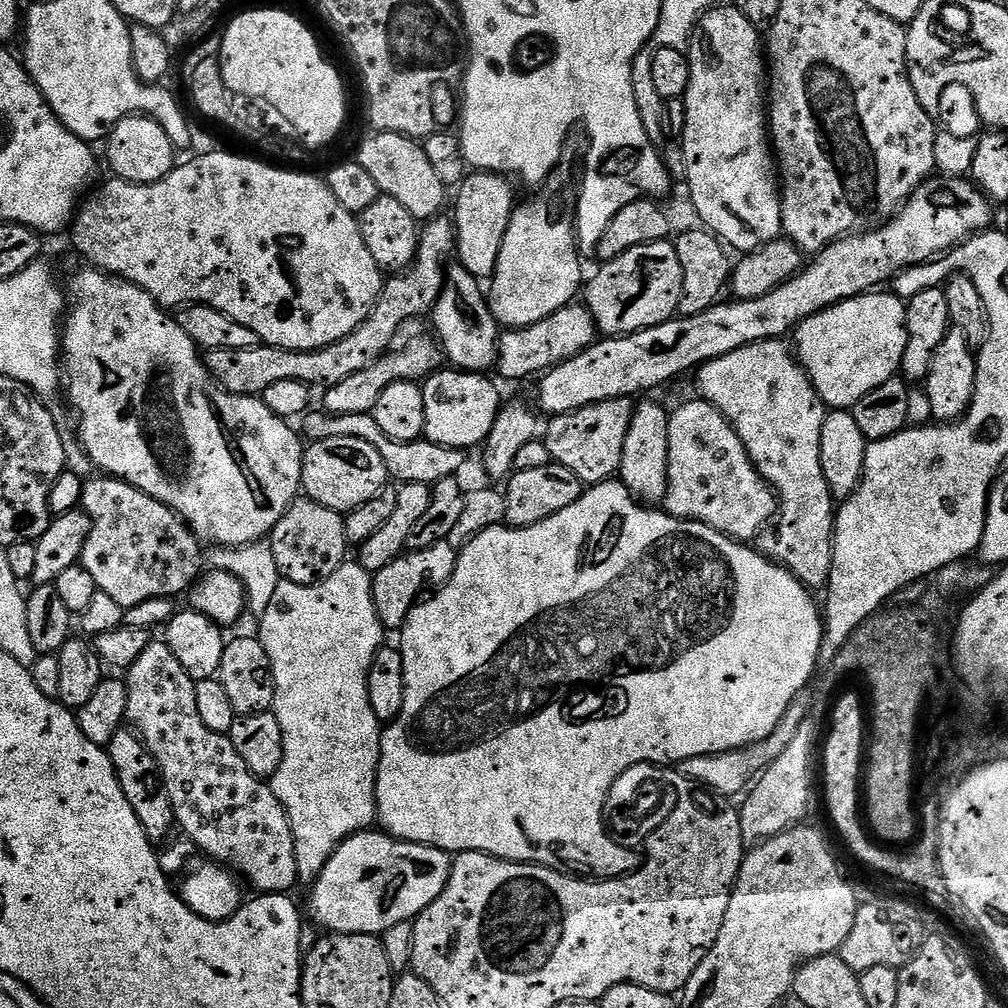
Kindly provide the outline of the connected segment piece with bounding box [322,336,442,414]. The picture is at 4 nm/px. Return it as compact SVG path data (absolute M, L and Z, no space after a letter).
M420 336L417 340L412 340L405 346L401 352L397 350L389 351L370 365L366 370L362 370L358 374L354 374L350 378L346 378L341 384L333 384L327 389L328 392L324 396L323 411L330 414L366 414L372 411L372 407L378 402L378 398L382 394L382 390L386 390L386 386L390 386L394 382L402 382L410 380L413 382L423 381L432 375L433 372L439 372L442 368L442 349L435 339Z

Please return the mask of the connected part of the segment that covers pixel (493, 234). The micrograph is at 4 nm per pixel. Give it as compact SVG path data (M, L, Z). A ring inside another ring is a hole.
M476 170L469 173L456 190L456 212L452 214L456 226L456 258L464 269L479 280L491 279L496 272L502 239L516 209L511 184L513 183L503 173Z

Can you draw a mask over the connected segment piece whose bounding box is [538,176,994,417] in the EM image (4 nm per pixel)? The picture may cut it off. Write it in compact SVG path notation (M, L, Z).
M962 176L929 178L912 191L910 199L891 220L828 244L811 257L809 268L807 265L799 274L762 298L732 298L729 304L718 302L710 310L702 310L702 314L673 318L653 328L632 332L629 336L597 339L585 352L563 360L539 377L539 411L548 412L549 417L561 416L623 396L636 398L651 393L648 392L651 388L683 372L699 369L701 364L722 354L730 354L759 340L787 337L787 332L789 335L815 312L879 289L902 270L937 259L977 232L991 229L992 211L992 201L971 179Z

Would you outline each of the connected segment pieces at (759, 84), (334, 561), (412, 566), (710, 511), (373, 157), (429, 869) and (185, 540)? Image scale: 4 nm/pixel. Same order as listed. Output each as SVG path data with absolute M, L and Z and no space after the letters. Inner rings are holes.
M725 6L723 8L711 8L700 18L698 31L690 45L690 86L684 93L684 109L686 110L686 126L682 143L684 143L684 172L688 175L688 192L692 195L692 204L700 215L699 223L709 232L716 233L721 241L729 249L737 253L747 254L761 248L763 244L769 244L771 240L779 240L782 236L780 227L780 186L778 183L778 165L774 159L774 149L770 143L770 120L766 115L766 52L762 47L762 36L758 33L757 25L752 24L735 8Z
M297 498L286 510L286 514L282 514L278 526L274 526L270 547L284 580L295 584L322 582L346 563L347 556L344 555L350 549L350 541L346 534L344 516L313 500Z
M440 540L429 548L405 551L394 562L390 562L390 566L386 566L383 570L373 575L372 593L374 594L374 606L376 607L378 618L384 623L385 629L399 630L404 627L410 610L418 603L421 597L431 588L442 587L454 574L457 555L457 545L452 545L452 542L448 540Z
M695 399L681 408L673 407L668 418L668 493L663 507L678 518L697 520L734 540L755 541L777 515L776 494L757 474L728 419L707 400Z
M376 132L360 144L358 162L378 182L378 190L390 198L398 198L418 222L427 222L443 213L446 189L442 178L430 167L423 143L397 132Z
M383 830L356 832L348 840L343 840L334 850L330 862L320 872L315 884L311 885L312 916L329 933L366 934L380 936L390 926L398 922L415 921L442 890L452 873L453 857L443 848L432 848L429 844L411 844L408 840L397 840Z
M89 479L84 486L82 510L91 518L92 529L80 555L80 563L94 577L97 589L110 594L110 598L114 598L114 602L125 609L151 599L177 598L183 592L185 595L202 575L202 544L197 540L195 532L174 510L124 480L96 479Z

